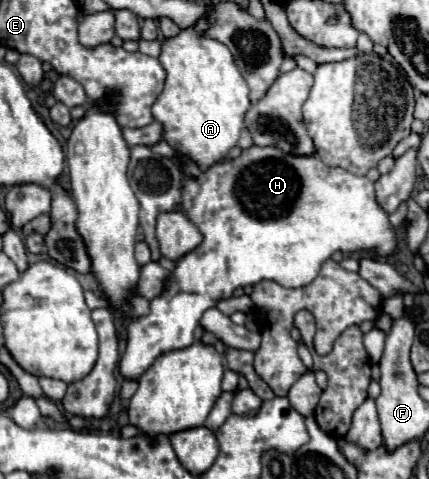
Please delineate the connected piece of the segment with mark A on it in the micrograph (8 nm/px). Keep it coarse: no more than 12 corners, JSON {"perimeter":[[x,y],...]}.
{"perimeter":[[204,16],[162,42],[152,106],[200,168],[226,160],[250,88]]}

